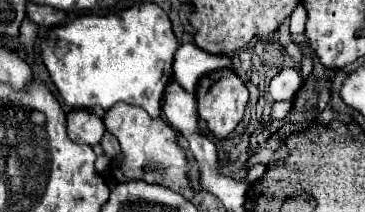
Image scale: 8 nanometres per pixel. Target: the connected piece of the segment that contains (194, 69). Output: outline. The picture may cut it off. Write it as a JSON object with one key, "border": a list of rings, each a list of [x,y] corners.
{"border":[[[183,44],[175,54],[173,78],[187,92],[195,92],[197,80],[219,68],[231,68],[231,60],[223,54],[209,54],[195,44]]]}

